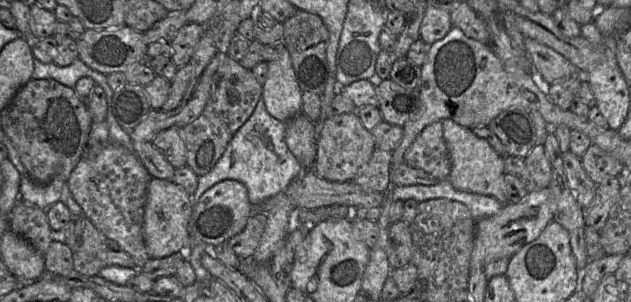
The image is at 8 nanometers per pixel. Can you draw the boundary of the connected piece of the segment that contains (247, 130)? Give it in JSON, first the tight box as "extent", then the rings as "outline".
{"extent":[191,99,301,209],"outline":[[[260,99],[252,115],[235,133],[215,166],[210,172],[198,178],[198,187],[191,195],[192,209],[208,189],[223,180],[243,183],[247,188],[249,201],[254,207],[283,192],[301,171],[299,161],[286,144],[285,132],[286,123],[269,114],[264,101]]]}

